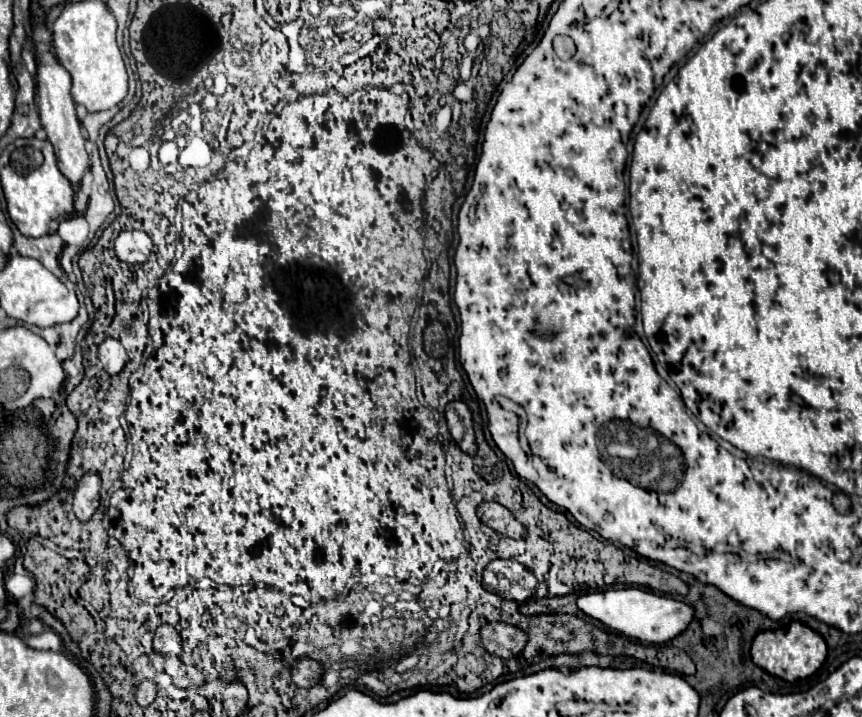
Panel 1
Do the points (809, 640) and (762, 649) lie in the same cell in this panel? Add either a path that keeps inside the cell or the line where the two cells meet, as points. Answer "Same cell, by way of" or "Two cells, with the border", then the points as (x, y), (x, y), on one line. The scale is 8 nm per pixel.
Same cell, by way of (787, 645)

